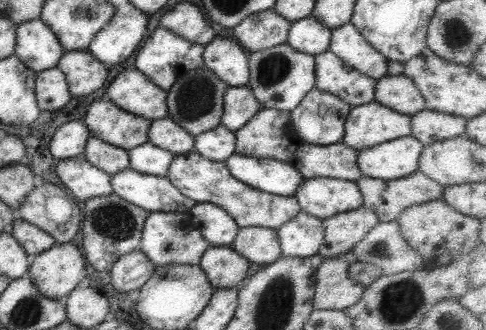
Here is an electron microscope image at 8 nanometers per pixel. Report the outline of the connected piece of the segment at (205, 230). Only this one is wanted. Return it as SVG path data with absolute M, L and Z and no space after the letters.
M195 203L188 213L193 226L210 246L231 246L239 226L220 207L210 203Z

